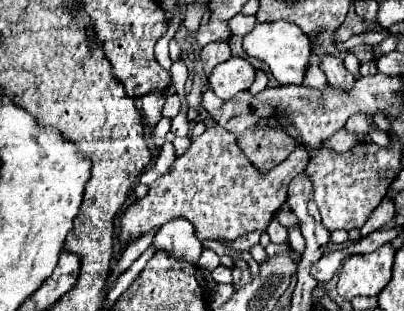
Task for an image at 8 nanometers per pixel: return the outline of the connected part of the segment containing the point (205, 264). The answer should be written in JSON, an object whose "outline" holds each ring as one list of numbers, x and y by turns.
{"outline":[[205,249,205,251,201,253,201,259,199,259,199,267,201,267,201,269,213,271,215,267,219,267,219,263,221,263,219,255,217,255,217,253,213,253,211,249]]}

